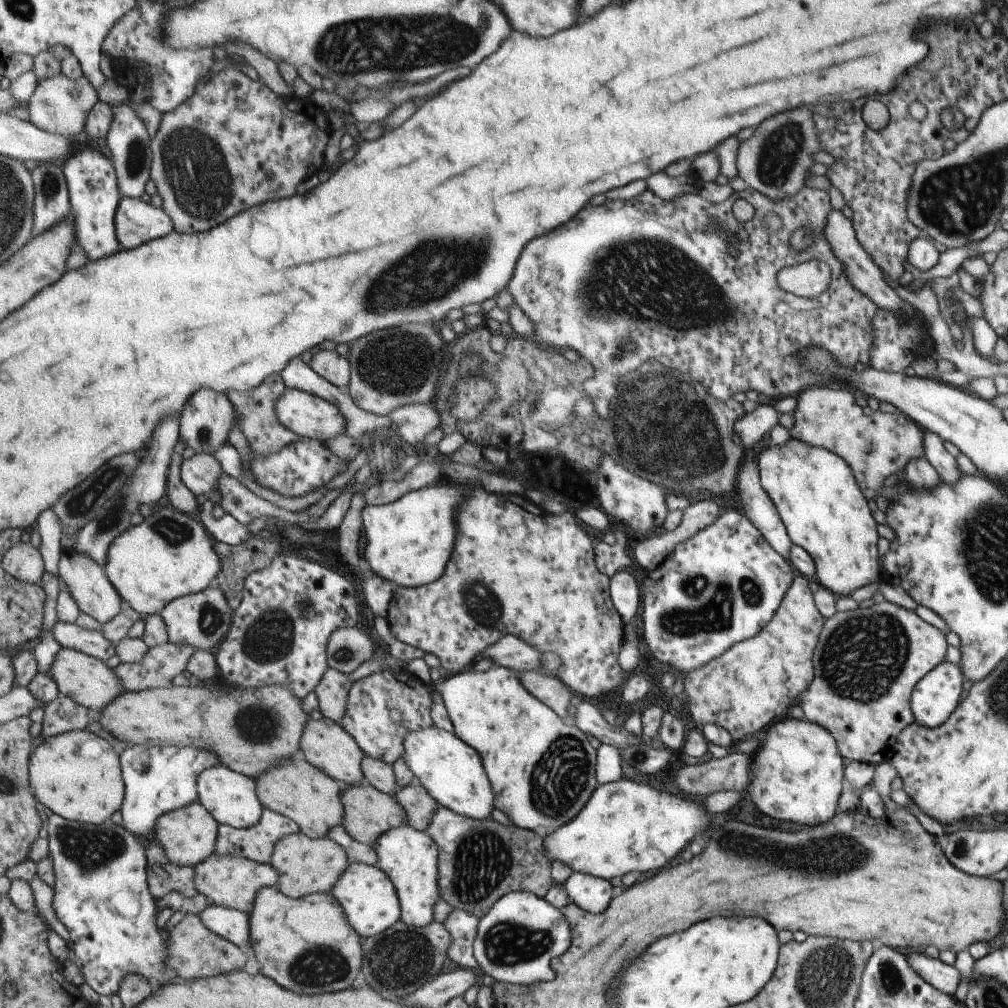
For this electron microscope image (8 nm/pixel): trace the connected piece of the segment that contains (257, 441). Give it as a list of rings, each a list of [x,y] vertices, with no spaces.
[[[273,375],[265,379],[265,382],[255,391],[237,392],[235,396],[229,396],[238,410],[242,425],[241,431],[250,442],[252,449],[258,452],[258,455],[272,455],[274,452],[280,451],[284,446],[301,438],[297,433],[281,424],[276,413],[277,401],[287,390],[288,386],[285,384],[282,375]]]

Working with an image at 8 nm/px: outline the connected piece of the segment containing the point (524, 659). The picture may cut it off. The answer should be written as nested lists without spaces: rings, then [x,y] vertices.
[[[505,636],[499,642],[487,647],[483,656],[489,657],[495,665],[513,669],[519,674],[527,670],[543,670],[541,651],[516,636]]]

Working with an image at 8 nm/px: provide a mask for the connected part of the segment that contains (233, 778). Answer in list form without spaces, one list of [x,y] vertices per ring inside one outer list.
[[[219,764],[208,768],[198,779],[198,800],[205,805],[217,822],[238,829],[246,829],[255,826],[264,814],[264,804],[258,797],[257,780],[241,774],[229,765]]]

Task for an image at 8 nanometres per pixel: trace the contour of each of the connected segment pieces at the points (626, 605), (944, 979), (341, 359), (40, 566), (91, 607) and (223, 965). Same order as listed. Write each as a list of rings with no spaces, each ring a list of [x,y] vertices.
[[[628,567],[608,578],[608,593],[613,601],[613,608],[616,608],[625,622],[629,622],[637,612],[640,596],[638,584],[635,570]]]
[[[913,953],[906,957],[912,970],[943,994],[953,996],[953,992],[961,984],[961,977],[955,967],[943,964],[938,958],[932,959],[923,953]]]
[[[333,349],[317,352],[309,365],[320,377],[326,378],[342,389],[346,389],[352,379],[349,357],[341,356]]]
[[[17,543],[5,553],[5,570],[17,580],[41,584],[46,571],[44,553],[30,543]]]
[[[75,548],[65,549],[60,562],[60,574],[68,586],[69,592],[77,601],[83,613],[91,615],[104,625],[112,621],[122,609],[122,596],[107,576],[104,566],[87,553],[75,553]]]
[[[189,913],[172,928],[168,965],[177,972],[177,977],[181,977],[181,980],[218,977],[243,970],[247,966],[249,958],[239,947],[240,945],[237,943],[211,932],[202,923],[202,918],[199,915]]]

